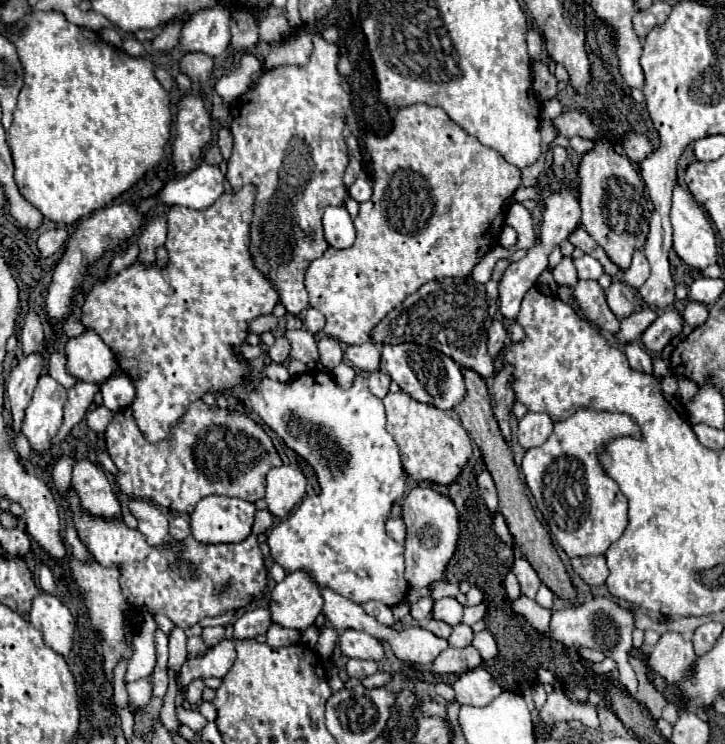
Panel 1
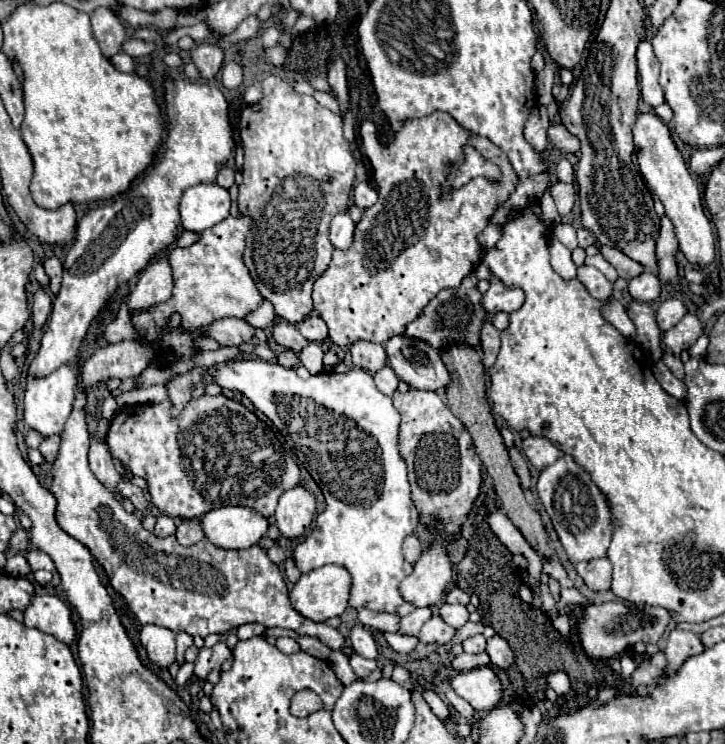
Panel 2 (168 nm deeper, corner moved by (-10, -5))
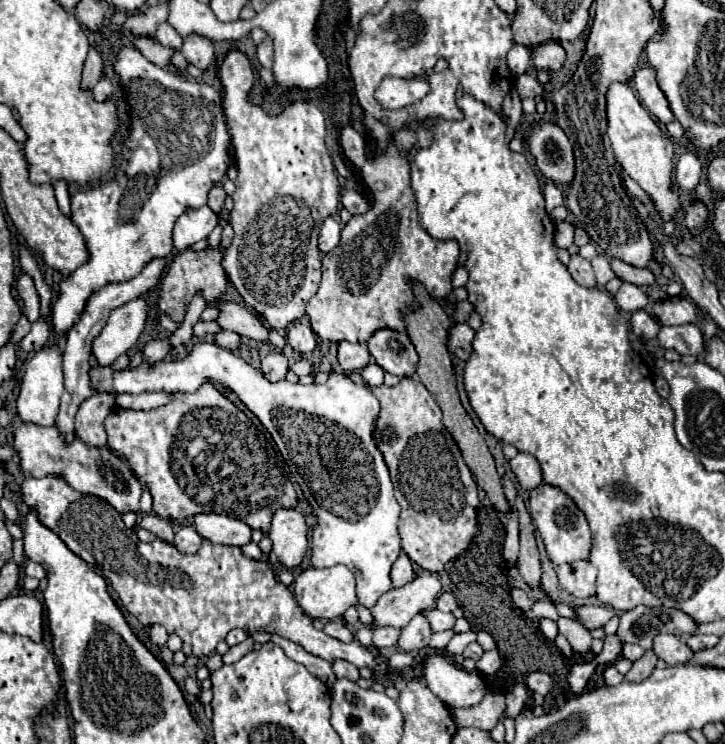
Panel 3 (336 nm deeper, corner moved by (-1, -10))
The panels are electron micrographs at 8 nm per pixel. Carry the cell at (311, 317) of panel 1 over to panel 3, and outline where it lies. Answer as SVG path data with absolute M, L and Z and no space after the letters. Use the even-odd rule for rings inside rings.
M295 321L287 327L286 342L295 351L307 354L317 347L317 336L310 325Z

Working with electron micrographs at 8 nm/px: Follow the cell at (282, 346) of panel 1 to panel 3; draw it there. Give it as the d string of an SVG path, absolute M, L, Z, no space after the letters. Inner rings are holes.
M271 352L271 354L267 354L267 356L261 360L261 372L263 372L269 380L273 380L273 382L283 380L285 374L287 374L287 370L289 370L287 358L285 358L283 354L279 354L279 352Z

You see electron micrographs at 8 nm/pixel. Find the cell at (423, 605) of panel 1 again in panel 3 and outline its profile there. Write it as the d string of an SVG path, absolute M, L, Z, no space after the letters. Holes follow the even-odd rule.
M391 626L375 628L373 630L373 646L375 648L391 648L391 646L397 646L399 634L401 634L401 630L399 628L391 628Z

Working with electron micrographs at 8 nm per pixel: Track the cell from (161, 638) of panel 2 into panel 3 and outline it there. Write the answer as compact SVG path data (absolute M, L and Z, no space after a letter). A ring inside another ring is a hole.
M159 624L151 626L151 630L149 630L149 640L151 640L153 646L165 648L165 642L167 642L167 630L165 630L163 626L159 626Z

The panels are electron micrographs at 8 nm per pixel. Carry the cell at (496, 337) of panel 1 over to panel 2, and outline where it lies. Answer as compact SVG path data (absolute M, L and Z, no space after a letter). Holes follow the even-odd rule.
M490 321L482 325L482 347L480 349L482 349L482 363L486 367L492 367L500 351L500 331L494 329Z

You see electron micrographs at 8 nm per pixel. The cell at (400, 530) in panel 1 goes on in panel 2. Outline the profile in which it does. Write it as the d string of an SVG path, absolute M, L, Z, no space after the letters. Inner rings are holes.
M410 535L410 537L404 541L404 557L406 557L408 563L414 565L420 555L422 555L422 545L420 545L420 541L418 541L414 535Z

